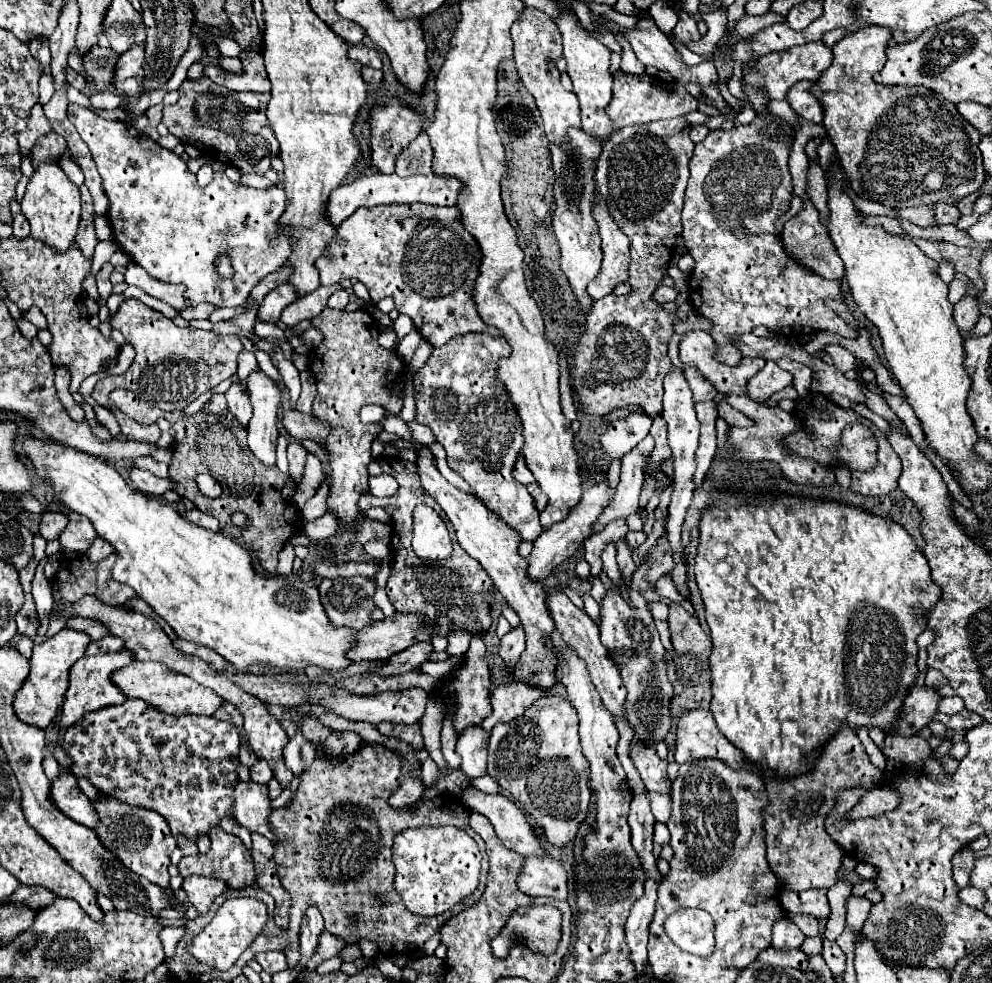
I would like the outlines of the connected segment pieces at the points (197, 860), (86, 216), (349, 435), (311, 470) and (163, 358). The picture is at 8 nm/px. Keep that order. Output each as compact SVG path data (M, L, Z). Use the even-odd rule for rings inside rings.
M213 827L211 833L211 851L205 855L193 855L193 857L183 857L179 863L179 873L183 877L189 875L205 875L205 877L215 877L215 879L223 879L225 883L229 883L231 889L243 889L253 885L255 881L235 881L231 879L235 869L239 871L243 863L251 863L251 855L245 849L243 841L233 835L233 833L225 833L221 827Z
M85 185L79 187L81 189L81 201L83 201L83 213L81 213L81 221L79 221L79 231L77 231L77 245L79 249L85 253L85 257L91 259L95 245L99 243L97 235L95 235L95 225L93 225L93 199L91 193L87 191Z
M325 307L323 313L311 323L323 333L323 343L309 353L309 371L317 379L313 415L327 419L333 425L333 433L325 443L331 467L331 475L327 477L331 489L327 507L339 517L341 523L353 525L359 517L357 499L367 489L367 465L373 461L371 445L379 431L383 431L381 421L361 423L359 409L375 403L387 409L385 415L399 415L403 401L393 395L393 385L405 377L405 361L395 353L395 349L385 349L379 345L379 325L365 309L337 311Z
M309 453L307 465L305 465L305 473L303 473L301 481L295 485L295 493L293 493L293 497L291 497L293 503L295 503L299 509L303 509L305 501L311 499L311 497L317 493L317 489L321 487L323 481L325 481L323 465L321 465L321 461L319 461L315 455Z
M123 299L119 309L111 315L111 327L119 329L133 345L135 359L121 377L101 379L95 385L91 397L107 409L111 407L109 393L121 387L137 393L141 399L159 409L181 411L199 395L237 373L237 355L243 345L235 335L219 335L215 331L177 327L173 319L147 307L139 299Z

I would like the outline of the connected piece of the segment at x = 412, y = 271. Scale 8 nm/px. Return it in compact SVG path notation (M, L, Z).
M379 205L373 209L357 209L337 227L337 241L329 245L329 255L317 259L321 285L335 285L341 279L361 281L371 299L377 303L383 297L393 297L395 309L413 319L415 327L433 347L445 345L453 335L483 331L501 337L499 329L485 325L477 313L471 297L481 265L481 247L477 239L461 225L461 211L457 207L439 205Z

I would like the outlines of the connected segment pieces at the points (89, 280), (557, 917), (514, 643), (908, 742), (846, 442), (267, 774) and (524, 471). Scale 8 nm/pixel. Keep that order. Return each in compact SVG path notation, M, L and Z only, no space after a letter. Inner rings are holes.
M89 274L82 283L83 292L88 298L92 298L101 305L100 295L97 290L97 285L95 283L95 276Z
M529 905L517 909L501 933L491 941L493 953L497 957L507 957L513 947L515 935L523 935L527 947L535 953L551 955L561 939L561 911L553 905Z
M513 627L511 633L507 633L503 639L501 639L501 649L499 649L499 655L503 657L503 661L511 667L519 655L523 653L525 649L525 631L519 627Z
M889 735L885 737L883 753L895 761L901 761L905 765L927 759L931 755L931 749L927 741L919 735L913 737L901 737L901 735Z
M847 425L841 437L839 459L849 469L871 469L875 465L877 443L873 433L863 425Z
M259 761L253 769L251 769L251 781L255 783L269 783L273 777L273 771L269 769L269 765L265 765L265 761Z
M519 457L519 459L515 461L513 477L515 477L515 479L521 483L521 485L529 485L529 483L533 483L533 481L535 481L533 473L531 473L531 471L529 471L529 467L525 465L525 457Z

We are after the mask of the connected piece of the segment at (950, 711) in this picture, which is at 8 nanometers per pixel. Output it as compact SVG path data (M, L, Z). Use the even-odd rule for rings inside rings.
M957 695L945 697L945 699L939 703L939 711L945 713L945 715L957 715L957 713L961 713L963 709L965 709L965 705L963 705L961 697L957 697Z

